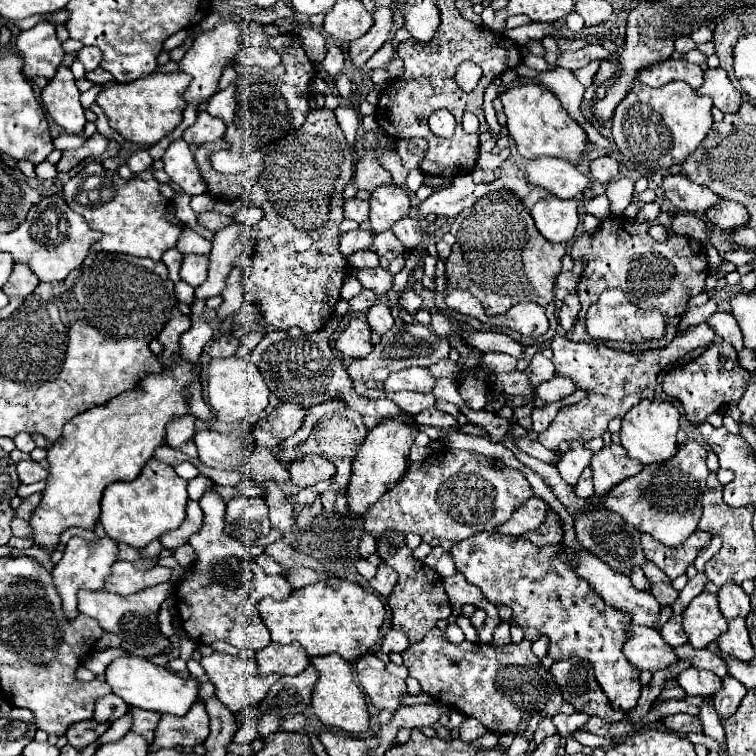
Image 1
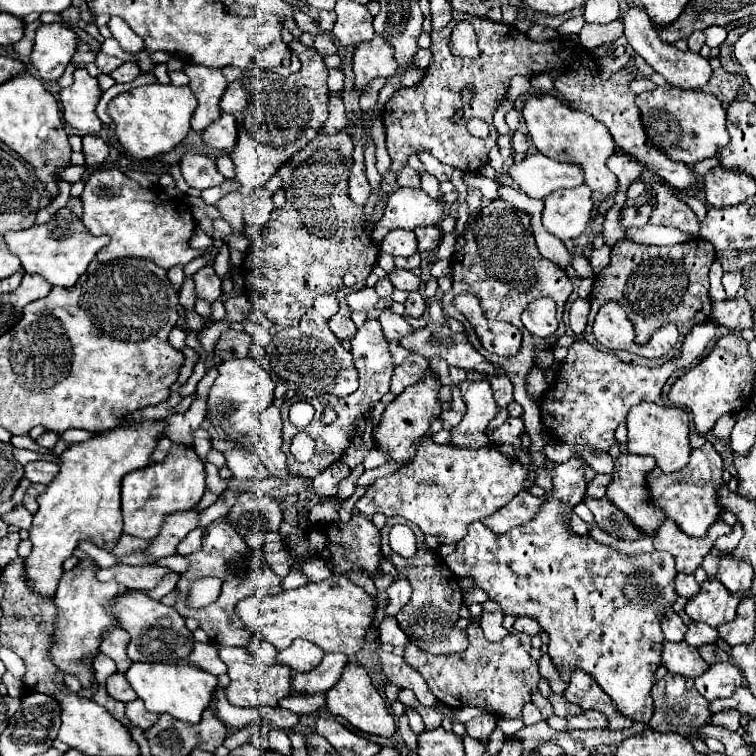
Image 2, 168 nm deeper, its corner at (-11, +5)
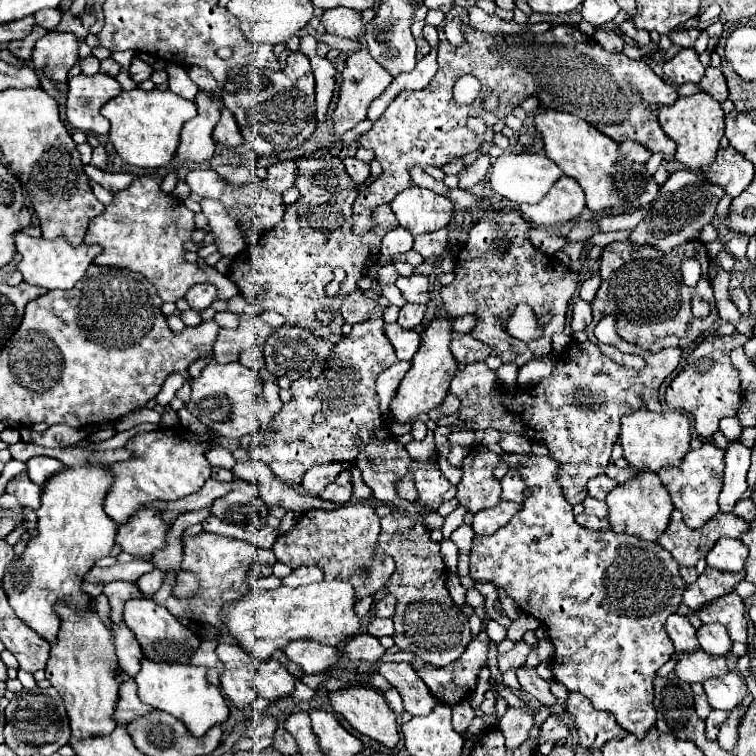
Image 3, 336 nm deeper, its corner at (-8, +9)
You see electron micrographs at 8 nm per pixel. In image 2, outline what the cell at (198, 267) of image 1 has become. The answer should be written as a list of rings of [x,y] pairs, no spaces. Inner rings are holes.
[[[207,265],[207,267],[199,269],[193,275],[193,281],[195,281],[197,297],[207,299],[209,303],[213,303],[215,299],[219,299],[219,295],[221,295],[221,279],[215,275],[213,265]]]

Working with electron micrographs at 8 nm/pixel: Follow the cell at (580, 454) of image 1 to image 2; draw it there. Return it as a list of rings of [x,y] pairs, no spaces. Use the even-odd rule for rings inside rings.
[[[569,459],[549,471],[553,493],[545,499],[541,511],[531,523],[499,535],[481,521],[475,521],[471,523],[469,533],[457,543],[457,549],[447,555],[445,563],[457,577],[473,577],[475,585],[483,589],[489,599],[497,601],[505,615],[537,619],[541,629],[551,637],[547,653],[563,667],[563,681],[569,681],[569,671],[581,667],[595,677],[599,687],[603,687],[625,717],[649,723],[653,715],[651,687],[655,683],[655,669],[661,665],[663,633],[659,627],[659,615],[663,615],[663,607],[671,607],[675,601],[675,559],[671,553],[663,551],[631,557],[595,543],[591,537],[581,537],[569,531],[567,513],[583,501],[587,489],[583,463],[583,459]]]

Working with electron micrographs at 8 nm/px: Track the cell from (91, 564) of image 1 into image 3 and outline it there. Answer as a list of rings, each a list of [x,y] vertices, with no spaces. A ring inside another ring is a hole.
[[[66,603],[56,607],[62,629],[58,643],[52,643],[50,659],[46,665],[46,679],[60,693],[66,703],[66,713],[72,727],[72,737],[90,739],[110,735],[116,729],[112,721],[112,711],[118,699],[120,679],[116,679],[118,663],[114,655],[114,643],[110,629],[100,621],[98,613],[92,611],[72,611]]]

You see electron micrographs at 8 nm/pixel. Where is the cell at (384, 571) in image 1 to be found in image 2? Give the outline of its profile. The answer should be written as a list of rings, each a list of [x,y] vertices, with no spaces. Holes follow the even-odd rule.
[[[399,573],[397,579],[389,585],[387,597],[389,597],[389,605],[387,605],[387,609],[385,609],[387,615],[395,615],[395,613],[409,601],[409,597],[411,597],[411,585],[409,585],[409,581],[407,581],[401,573]]]

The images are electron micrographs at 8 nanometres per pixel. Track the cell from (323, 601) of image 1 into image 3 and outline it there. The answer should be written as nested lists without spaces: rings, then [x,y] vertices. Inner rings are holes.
[[[340,581],[310,583],[296,589],[284,585],[270,591],[250,589],[242,599],[222,607],[220,621],[254,661],[270,659],[274,651],[284,649],[296,639],[342,647],[360,631],[360,619],[354,613],[354,589],[350,583]]]

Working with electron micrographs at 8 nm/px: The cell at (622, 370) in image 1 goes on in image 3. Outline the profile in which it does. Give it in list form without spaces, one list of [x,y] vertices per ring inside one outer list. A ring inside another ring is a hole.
[[[574,341],[558,357],[552,373],[528,389],[506,387],[484,361],[464,365],[450,385],[450,391],[460,399],[458,419],[450,429],[498,429],[500,433],[516,433],[530,441],[542,441],[550,457],[560,463],[556,481],[564,491],[562,495],[570,505],[582,503],[588,479],[604,473],[610,463],[612,447],[620,435],[620,417],[638,409],[662,411],[658,389],[676,369],[682,349],[662,349],[648,355],[642,355],[646,367],[636,371],[614,363],[590,341]]]

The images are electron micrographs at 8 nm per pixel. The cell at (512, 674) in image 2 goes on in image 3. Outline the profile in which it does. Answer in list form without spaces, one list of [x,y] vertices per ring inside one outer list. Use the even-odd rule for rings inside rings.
[[[480,631],[476,639],[468,645],[468,649],[462,653],[460,659],[446,667],[432,667],[428,663],[416,663],[414,669],[418,677],[426,683],[430,693],[448,705],[458,703],[460,699],[466,699],[476,689],[476,675],[480,673],[482,665],[488,661],[488,635]]]

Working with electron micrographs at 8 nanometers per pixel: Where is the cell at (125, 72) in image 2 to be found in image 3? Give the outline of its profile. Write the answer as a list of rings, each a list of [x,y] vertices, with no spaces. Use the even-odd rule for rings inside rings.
[[[134,57],[134,59],[132,59],[132,65],[130,65],[130,75],[132,75],[132,79],[134,79],[136,83],[142,83],[142,81],[150,79],[152,71],[154,71],[154,69],[152,69],[148,63],[144,63],[142,59],[138,59],[138,57]]]

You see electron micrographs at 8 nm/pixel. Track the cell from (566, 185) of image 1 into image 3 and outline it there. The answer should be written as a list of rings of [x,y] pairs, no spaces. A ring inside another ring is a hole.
[[[506,151],[494,161],[488,181],[490,181],[490,187],[494,189],[494,193],[512,201],[514,205],[522,205],[522,203],[538,203],[548,193],[552,183],[556,183],[556,179],[560,179],[560,175],[562,175],[560,167],[544,155],[530,155],[530,153],[516,155],[516,153]]]

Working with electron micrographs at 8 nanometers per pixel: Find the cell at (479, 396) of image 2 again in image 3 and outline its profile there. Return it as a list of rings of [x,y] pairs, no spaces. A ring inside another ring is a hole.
[[[450,445],[450,455],[448,455],[448,463],[452,467],[462,467],[462,461],[464,457],[468,455],[468,449],[466,447],[456,447],[456,445]]]

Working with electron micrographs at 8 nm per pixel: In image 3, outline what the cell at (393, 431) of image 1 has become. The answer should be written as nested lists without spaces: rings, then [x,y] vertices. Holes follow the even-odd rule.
[[[444,315],[444,317],[436,317],[432,319],[432,323],[426,325],[424,333],[422,333],[422,345],[418,349],[418,353],[412,359],[412,367],[406,373],[404,381],[400,383],[400,391],[396,393],[396,397],[392,399],[392,413],[396,417],[396,421],[406,423],[406,421],[416,421],[416,417],[422,411],[430,411],[434,407],[440,407],[448,389],[450,389],[450,381],[456,375],[456,359],[450,351],[450,341],[452,341],[452,317]]]

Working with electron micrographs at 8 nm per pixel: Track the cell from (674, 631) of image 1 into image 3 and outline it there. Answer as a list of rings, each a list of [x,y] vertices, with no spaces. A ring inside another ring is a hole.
[[[720,623],[702,625],[698,629],[698,641],[700,641],[700,649],[704,649],[706,653],[716,655],[716,657],[726,657],[732,649],[732,639],[730,639],[726,627]]]

